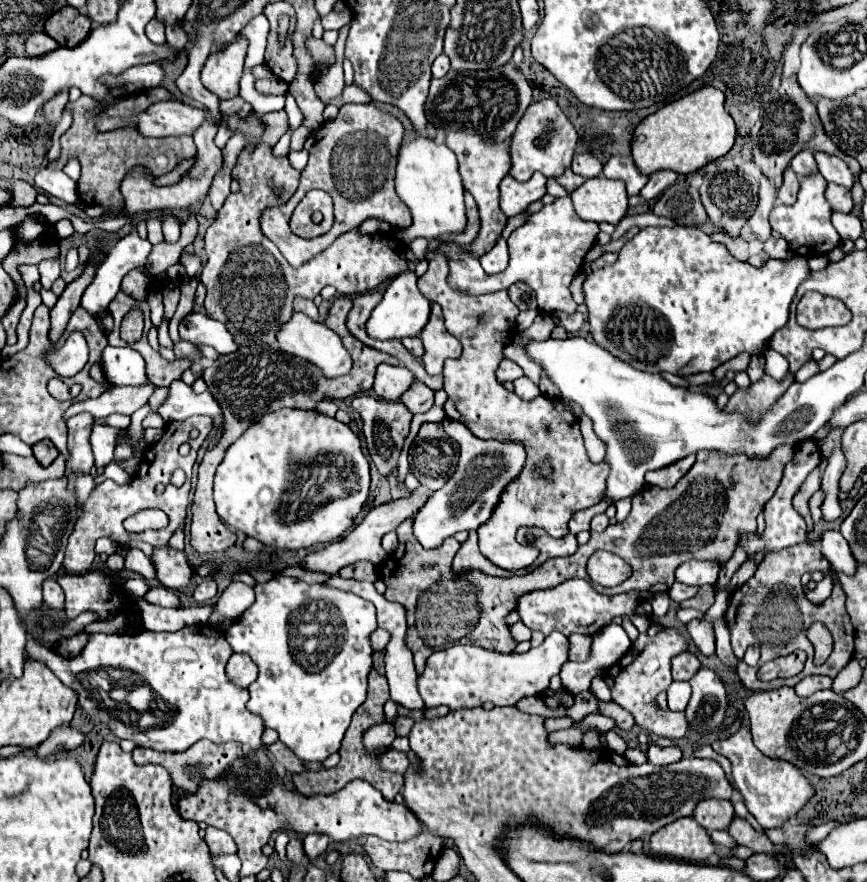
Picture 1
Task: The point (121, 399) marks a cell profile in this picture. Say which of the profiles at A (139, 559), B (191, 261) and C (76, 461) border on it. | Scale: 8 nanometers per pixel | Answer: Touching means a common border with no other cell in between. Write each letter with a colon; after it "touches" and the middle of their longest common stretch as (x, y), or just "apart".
A: apart
B: apart
C: touches (82, 412)

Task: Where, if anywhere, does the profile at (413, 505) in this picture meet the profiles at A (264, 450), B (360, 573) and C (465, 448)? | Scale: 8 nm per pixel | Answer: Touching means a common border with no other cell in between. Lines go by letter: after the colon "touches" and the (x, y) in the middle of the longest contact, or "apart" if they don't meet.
A: touches (333, 541)
B: touches (358, 561)
C: touches (422, 506)

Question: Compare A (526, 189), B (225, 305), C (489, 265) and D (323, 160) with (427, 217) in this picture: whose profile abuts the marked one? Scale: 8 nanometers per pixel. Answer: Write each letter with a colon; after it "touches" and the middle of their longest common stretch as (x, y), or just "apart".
A: apart
B: touches (398, 239)
C: apart
D: touches (396, 190)

